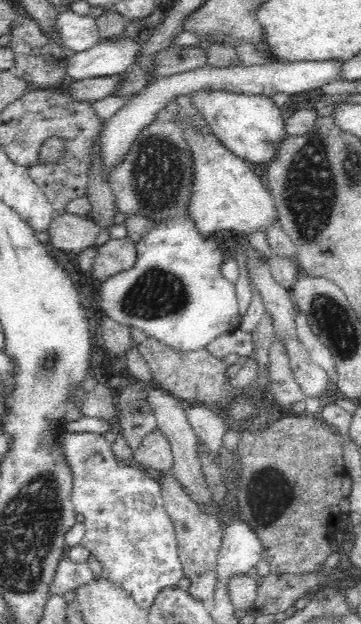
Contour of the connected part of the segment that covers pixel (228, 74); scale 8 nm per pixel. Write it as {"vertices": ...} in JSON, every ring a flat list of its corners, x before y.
{"vertices":[[269,61,263,65,251,65,251,67,211,67,206,63,203,67,193,71,185,71,175,75,158,76,158,80,151,85,145,85,138,95,131,101,127,101,113,115,105,119,105,125,101,126,100,141,102,144,102,167,106,177,111,175,115,165,121,165,125,161,127,151,130,151,133,141,139,137,143,129,155,118,161,116,161,111,166,103,176,99,178,95,189,95,201,90,227,90,233,93,244,93,245,95,275,96,286,94,287,96,303,91,317,89,326,83,339,81,339,75,343,71,343,62,339,61]]}

